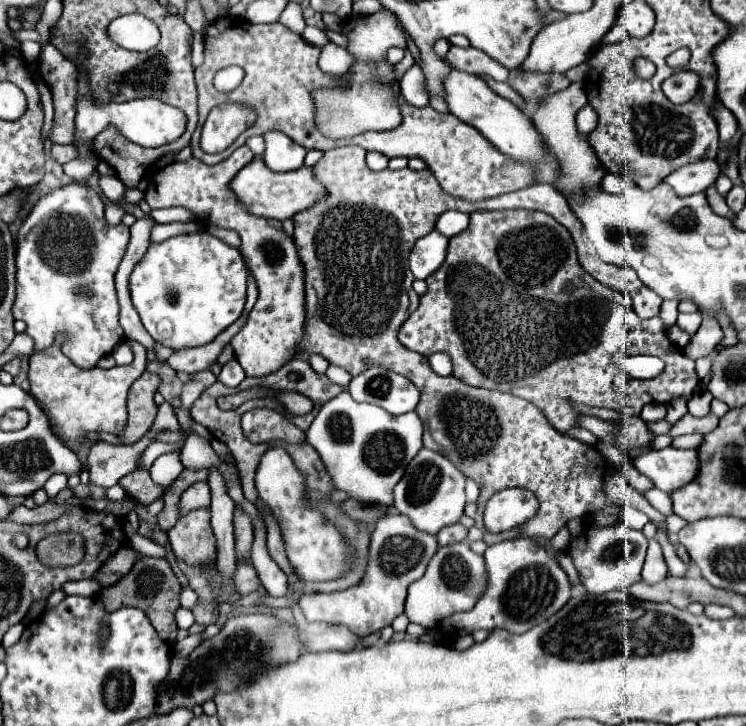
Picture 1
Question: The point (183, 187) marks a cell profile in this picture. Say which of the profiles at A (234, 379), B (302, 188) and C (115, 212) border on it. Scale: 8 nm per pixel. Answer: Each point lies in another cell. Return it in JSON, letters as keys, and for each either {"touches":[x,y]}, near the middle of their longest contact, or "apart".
{"A":{"touches":[241,366]},"B":{"touches":[243,202]},"C":"apart"}

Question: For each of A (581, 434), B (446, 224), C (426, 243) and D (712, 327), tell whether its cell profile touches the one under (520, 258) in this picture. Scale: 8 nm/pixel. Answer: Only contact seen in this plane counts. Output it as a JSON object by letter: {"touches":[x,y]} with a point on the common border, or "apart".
{"A":{"touches":[572,428]},"B":{"touches":[463,230]},"C":{"touches":[442,261]},"D":{"touches":[686,355]}}

